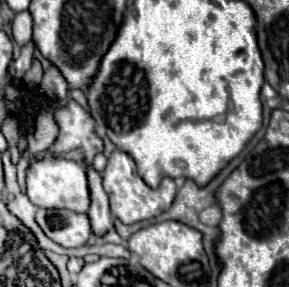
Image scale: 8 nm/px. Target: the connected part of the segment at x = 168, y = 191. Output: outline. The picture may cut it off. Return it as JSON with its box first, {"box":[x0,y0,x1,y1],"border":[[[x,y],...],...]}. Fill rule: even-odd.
{"box":[104,150,176,224],"border":[[[114,150],[112,156],[108,158],[108,166],[104,170],[104,190],[110,196],[112,216],[116,216],[124,224],[136,224],[136,222],[160,216],[162,212],[166,212],[172,206],[174,196],[176,196],[176,184],[172,178],[164,178],[156,190],[150,188],[138,176],[134,160],[122,150]]]}

